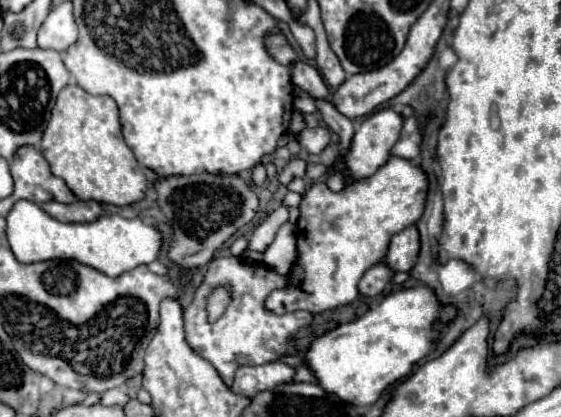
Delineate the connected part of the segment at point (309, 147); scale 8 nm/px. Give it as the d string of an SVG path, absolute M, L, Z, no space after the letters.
M314 127L314 129L302 129L298 133L300 145L310 153L320 153L330 143L330 131L326 127Z

